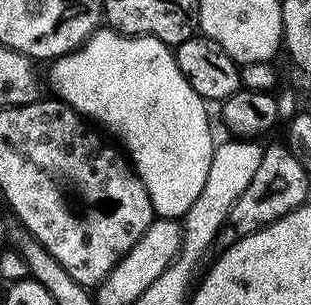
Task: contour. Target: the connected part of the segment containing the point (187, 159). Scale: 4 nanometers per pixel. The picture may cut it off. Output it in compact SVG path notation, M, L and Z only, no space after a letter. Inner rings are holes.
M99 28L77 50L63 58L53 59L49 66L53 97L65 102L91 123L99 122L94 124L107 135L115 134L122 141L121 149L128 155L130 165L144 184L155 215L175 220L185 218L188 208L196 204L204 180L208 180L208 164L212 164L216 138L210 135L207 99L201 98L196 88L184 80L174 59L174 50L155 38L123 36L116 30Z

